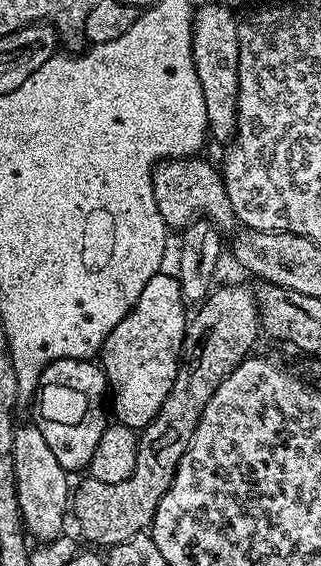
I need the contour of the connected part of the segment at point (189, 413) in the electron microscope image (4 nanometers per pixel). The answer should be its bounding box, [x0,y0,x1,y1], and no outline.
[70,285,262,548]

